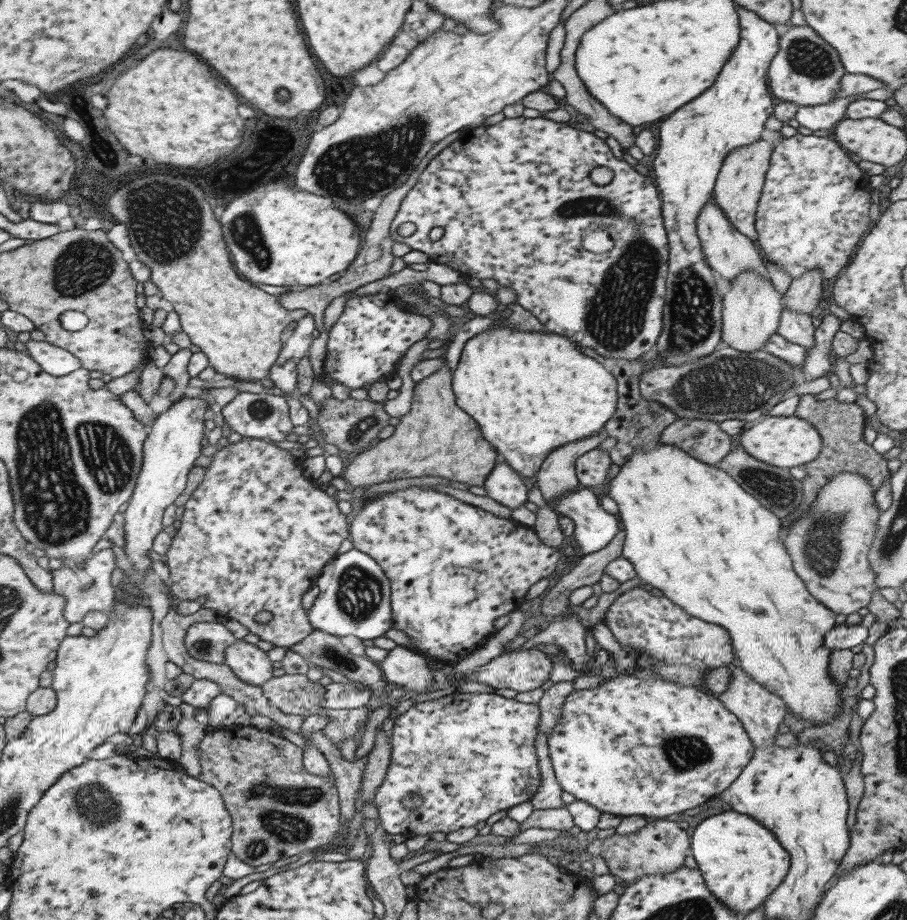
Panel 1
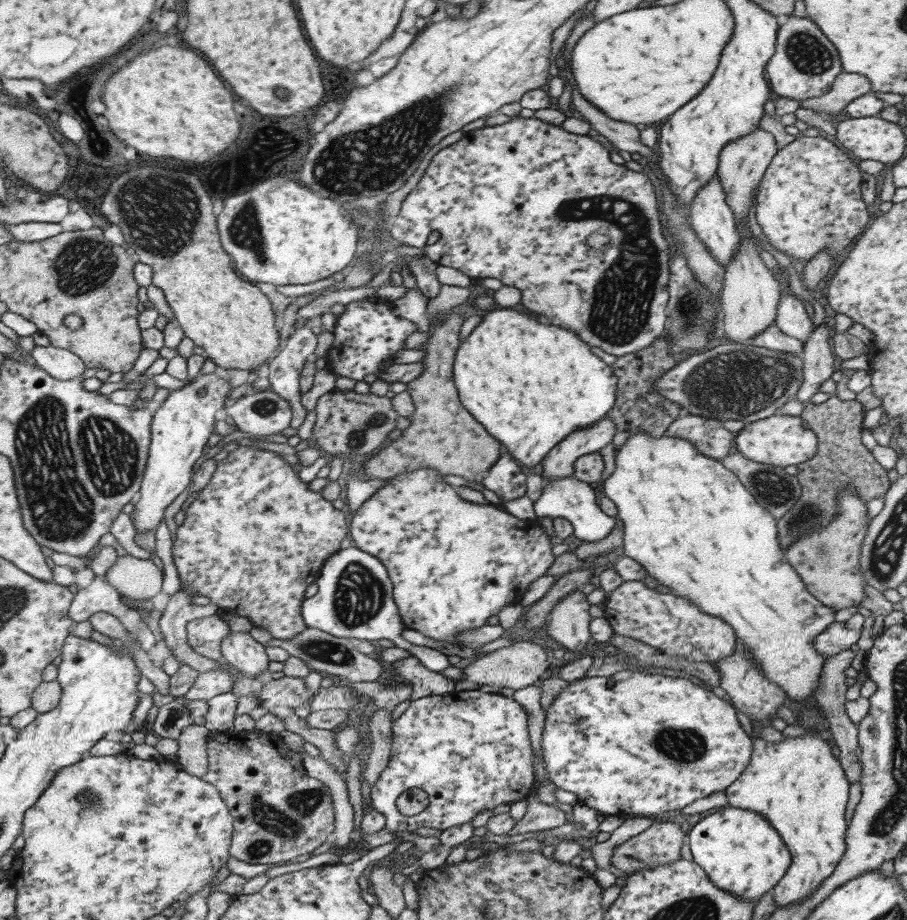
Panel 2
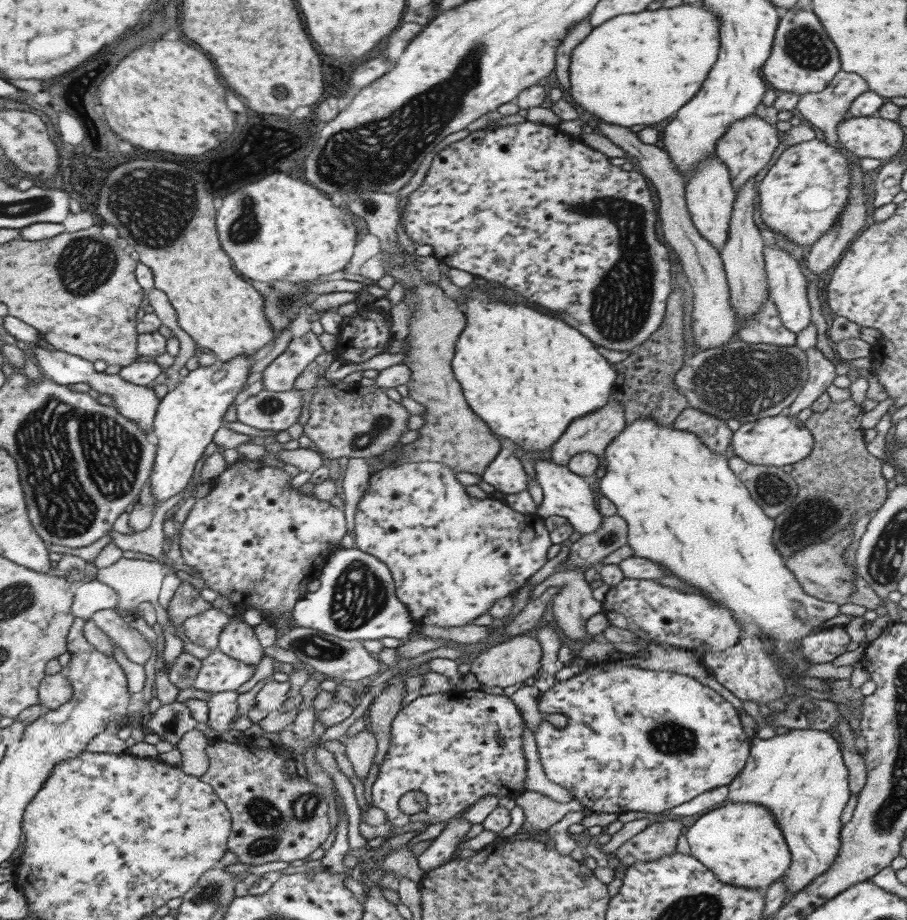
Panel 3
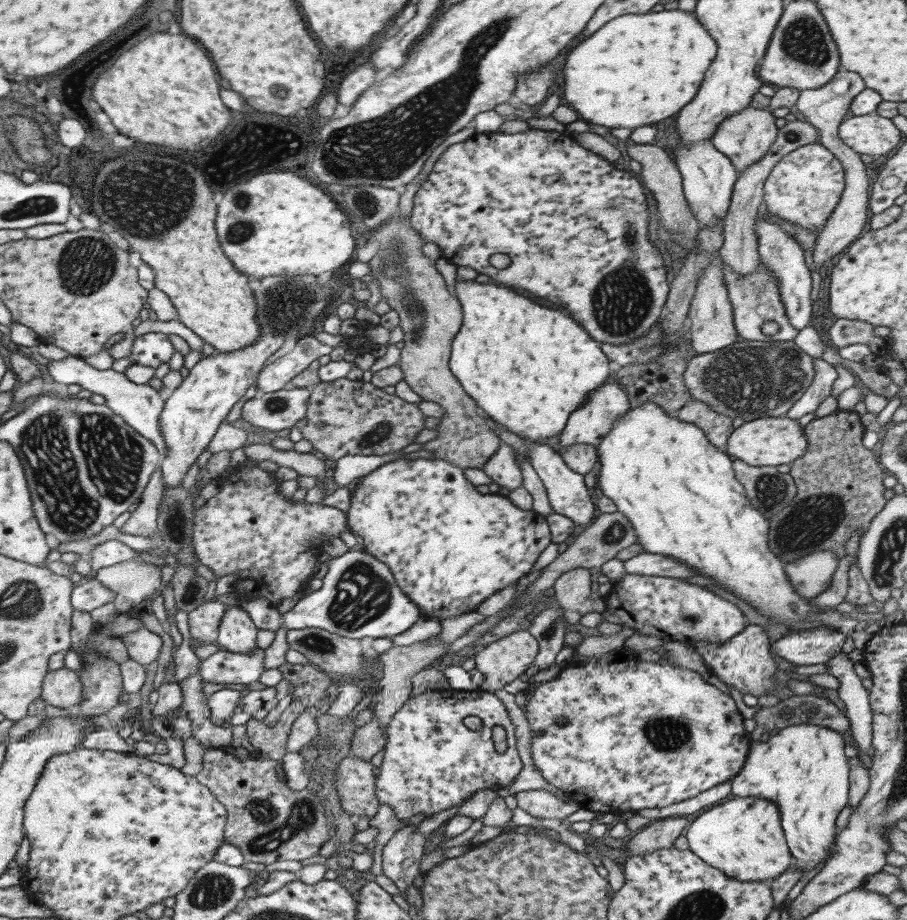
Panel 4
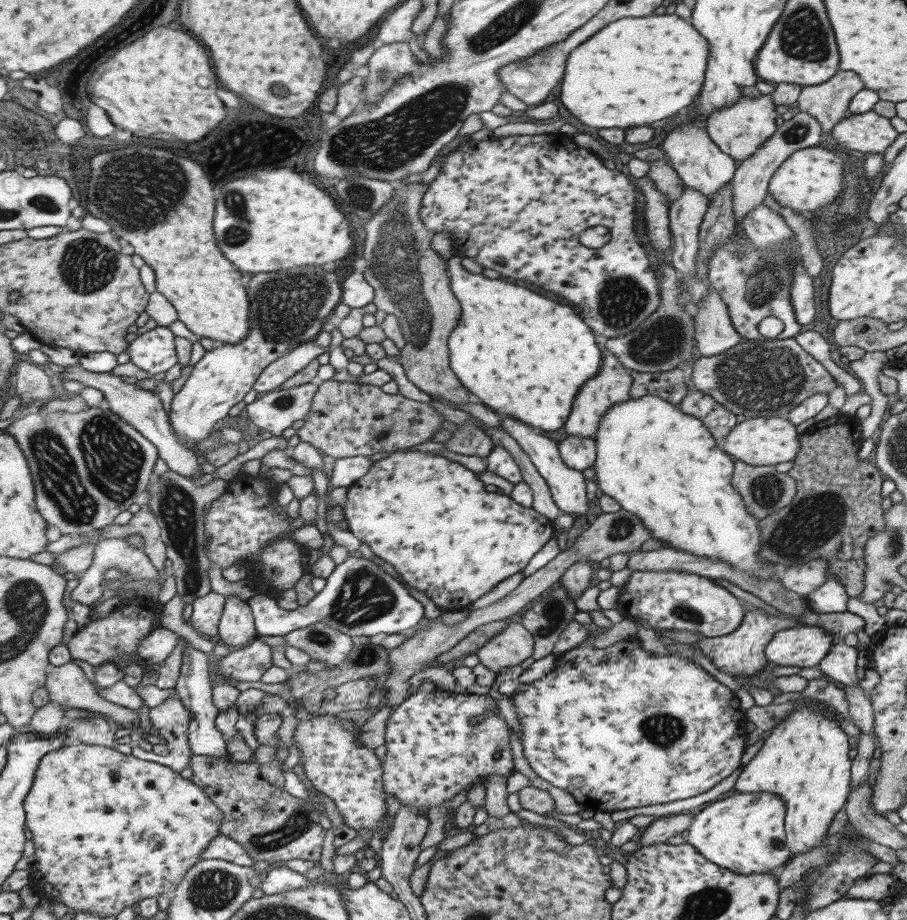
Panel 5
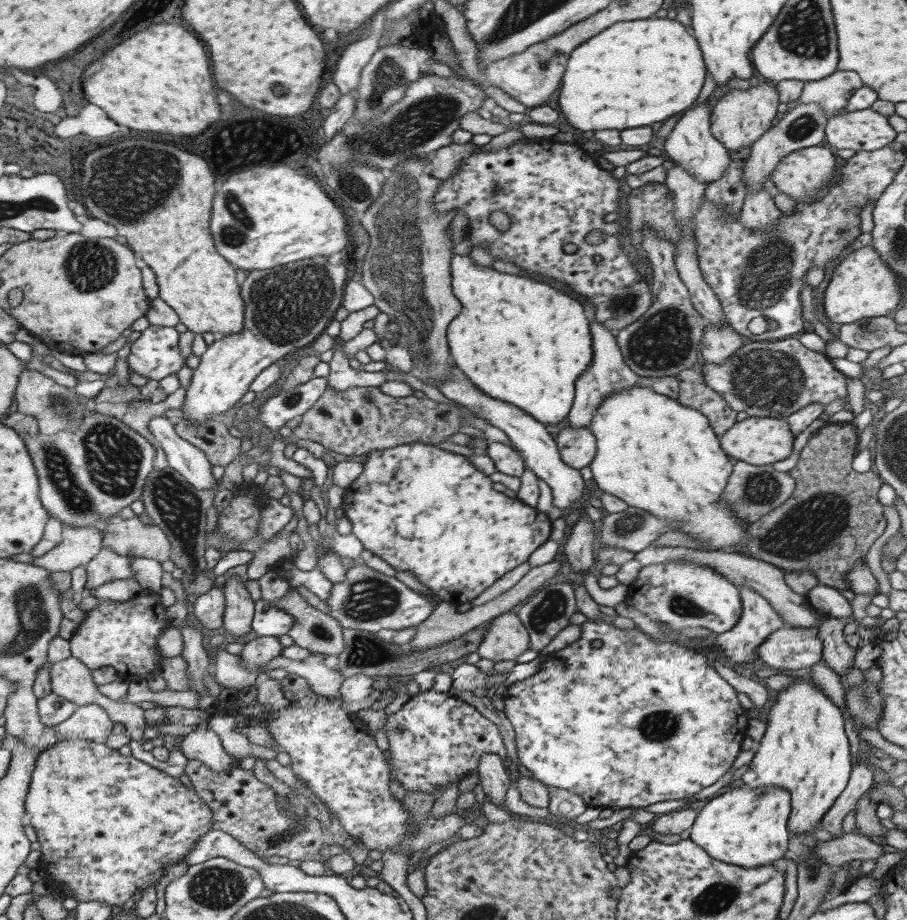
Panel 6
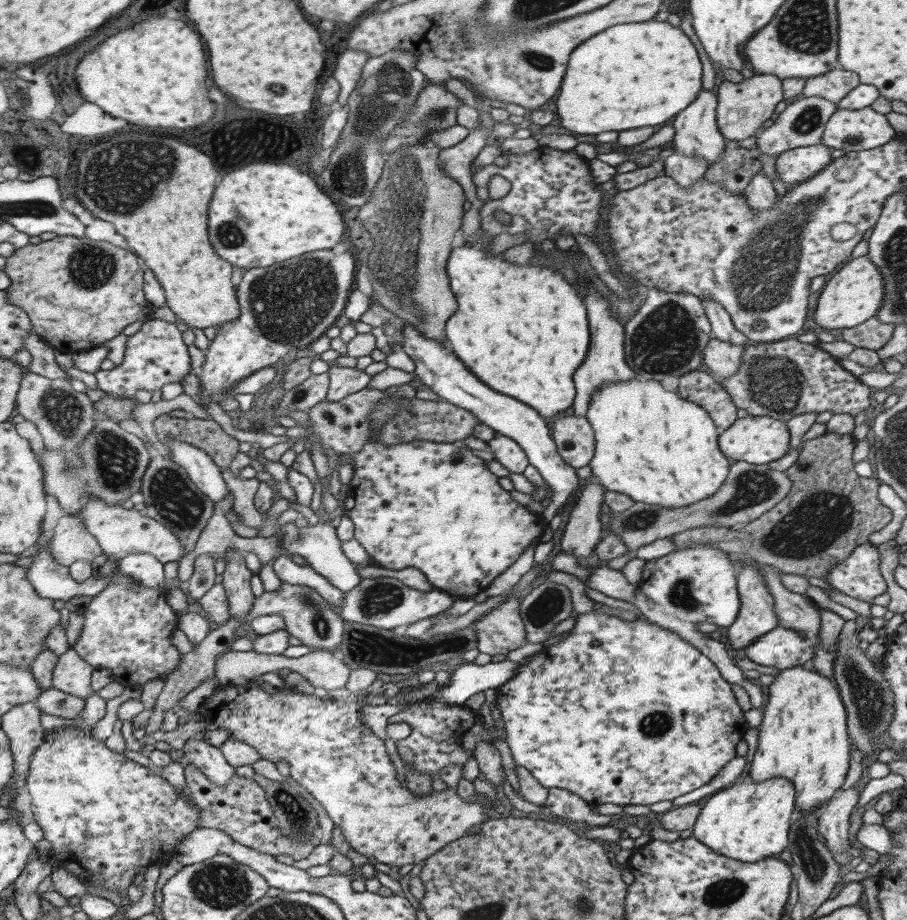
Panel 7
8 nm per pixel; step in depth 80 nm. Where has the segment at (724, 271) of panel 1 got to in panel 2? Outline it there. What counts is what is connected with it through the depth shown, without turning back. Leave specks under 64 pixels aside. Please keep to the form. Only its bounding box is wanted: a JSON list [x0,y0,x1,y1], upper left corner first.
[688,174,739,267]

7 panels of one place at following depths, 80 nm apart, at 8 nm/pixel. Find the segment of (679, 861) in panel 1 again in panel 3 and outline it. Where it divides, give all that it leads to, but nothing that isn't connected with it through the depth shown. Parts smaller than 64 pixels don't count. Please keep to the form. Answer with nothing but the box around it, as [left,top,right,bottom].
[615,817,681,867]

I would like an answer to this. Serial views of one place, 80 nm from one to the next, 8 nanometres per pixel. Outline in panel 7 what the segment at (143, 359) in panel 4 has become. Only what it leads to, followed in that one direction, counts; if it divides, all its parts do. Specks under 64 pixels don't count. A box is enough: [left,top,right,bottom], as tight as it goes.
[94,318,191,399]

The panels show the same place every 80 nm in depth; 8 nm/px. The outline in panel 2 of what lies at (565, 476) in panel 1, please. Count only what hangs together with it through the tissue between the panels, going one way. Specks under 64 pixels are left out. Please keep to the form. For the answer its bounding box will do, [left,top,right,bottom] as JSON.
[542,416,615,480]

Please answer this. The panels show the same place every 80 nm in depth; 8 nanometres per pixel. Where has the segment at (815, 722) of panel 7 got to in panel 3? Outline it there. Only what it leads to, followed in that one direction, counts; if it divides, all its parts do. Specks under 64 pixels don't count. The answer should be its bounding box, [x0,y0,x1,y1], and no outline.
[727,729,851,894]

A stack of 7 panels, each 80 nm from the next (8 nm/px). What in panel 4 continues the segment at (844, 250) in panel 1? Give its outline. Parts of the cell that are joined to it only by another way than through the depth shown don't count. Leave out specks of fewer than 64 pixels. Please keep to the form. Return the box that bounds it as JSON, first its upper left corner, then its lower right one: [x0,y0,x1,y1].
[763,143,844,232]

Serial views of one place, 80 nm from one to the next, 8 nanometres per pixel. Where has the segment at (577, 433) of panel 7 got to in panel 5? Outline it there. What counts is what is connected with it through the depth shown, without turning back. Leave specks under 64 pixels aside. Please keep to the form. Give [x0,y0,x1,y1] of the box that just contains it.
[557,436,596,471]

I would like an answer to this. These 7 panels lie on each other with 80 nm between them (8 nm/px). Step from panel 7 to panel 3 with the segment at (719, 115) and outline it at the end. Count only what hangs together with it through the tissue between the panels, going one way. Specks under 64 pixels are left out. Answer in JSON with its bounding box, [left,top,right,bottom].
[714,115,778,192]

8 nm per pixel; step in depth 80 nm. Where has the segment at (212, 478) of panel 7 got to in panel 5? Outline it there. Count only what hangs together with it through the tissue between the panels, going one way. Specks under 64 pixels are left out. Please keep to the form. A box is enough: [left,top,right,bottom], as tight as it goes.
[61,363,203,482]

